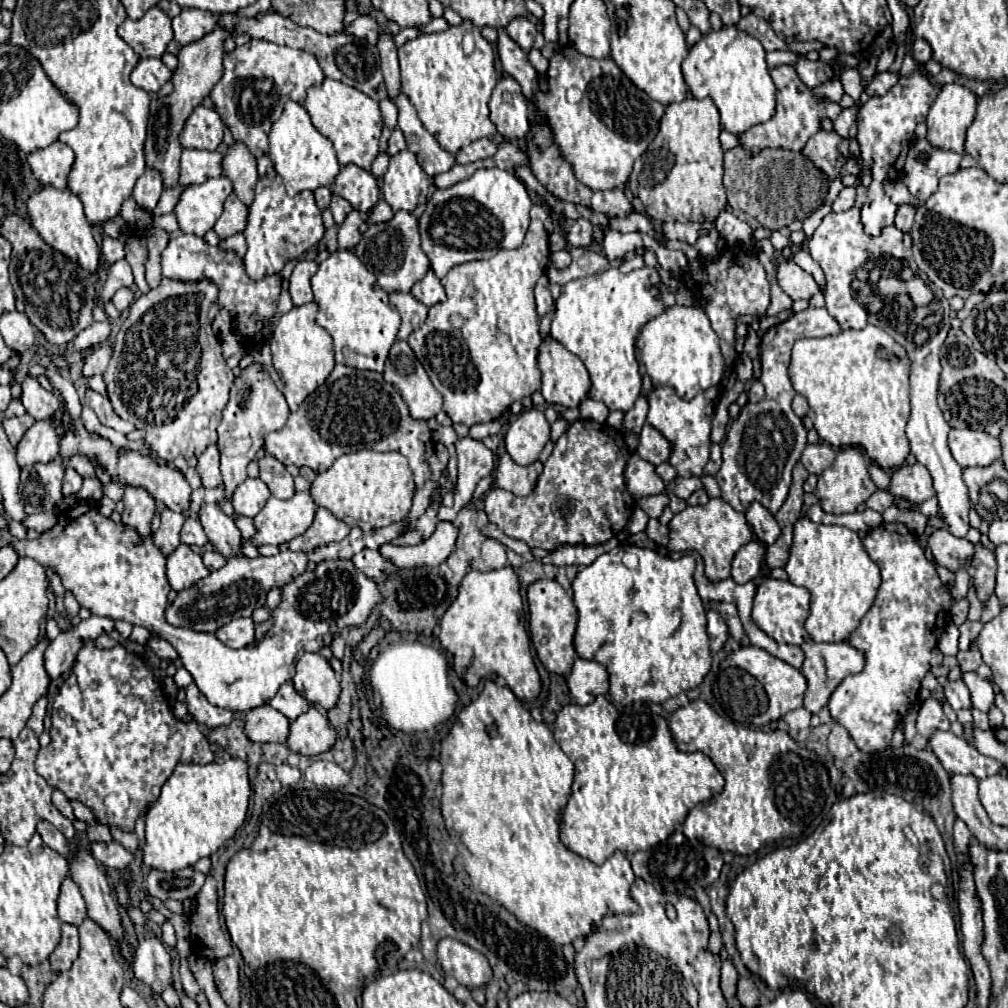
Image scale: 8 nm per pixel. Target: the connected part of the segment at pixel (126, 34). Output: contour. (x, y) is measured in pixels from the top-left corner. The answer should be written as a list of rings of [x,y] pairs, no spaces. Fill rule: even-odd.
[[[151,7],[141,19],[125,19],[119,25],[119,37],[131,45],[131,49],[141,57],[161,57],[173,39],[171,19],[159,9]]]

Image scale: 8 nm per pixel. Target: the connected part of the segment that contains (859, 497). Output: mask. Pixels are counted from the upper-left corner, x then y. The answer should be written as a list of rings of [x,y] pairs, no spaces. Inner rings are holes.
[[[845,447],[845,449],[841,449],[837,453],[833,465],[829,469],[825,469],[825,473],[819,477],[817,489],[815,489],[815,497],[819,499],[819,503],[821,503],[825,513],[841,515],[841,513],[853,513],[875,491],[877,491],[877,487],[875,487],[875,483],[871,481],[869,473],[867,473],[867,465],[865,465],[865,457],[863,457],[861,449]]]

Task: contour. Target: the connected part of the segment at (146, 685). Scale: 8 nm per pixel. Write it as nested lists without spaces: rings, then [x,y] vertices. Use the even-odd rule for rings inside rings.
[[[85,641],[85,645],[81,645],[81,649],[77,651],[77,657],[73,661],[73,667],[71,667],[71,673],[69,677],[65,679],[59,695],[55,697],[53,701],[53,709],[51,709],[51,729],[49,729],[49,735],[51,735],[51,743],[43,749],[39,749],[37,753],[37,773],[43,775],[47,779],[47,783],[59,791],[65,793],[67,799],[77,799],[81,803],[85,803],[97,817],[99,823],[103,825],[119,825],[123,827],[125,831],[133,831],[135,827],[135,819],[141,815],[141,811],[147,807],[147,805],[153,805],[155,799],[159,797],[159,791],[163,787],[163,783],[167,781],[167,777],[173,773],[175,765],[177,763],[211,763],[213,761],[213,753],[209,749],[209,741],[205,737],[205,733],[199,729],[199,725],[195,721],[191,723],[185,723],[185,721],[179,721],[173,717],[171,713],[171,707],[163,695],[163,689],[159,687],[159,683],[155,681],[155,675],[147,669],[147,665],[143,663],[141,657],[129,653],[123,645],[117,645],[113,649],[99,649],[95,645],[95,641]]]

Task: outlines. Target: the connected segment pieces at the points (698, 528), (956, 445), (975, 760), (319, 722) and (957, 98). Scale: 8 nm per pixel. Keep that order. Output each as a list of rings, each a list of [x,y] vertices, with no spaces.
[[[709,499],[707,505],[697,507],[685,507],[681,513],[675,513],[675,517],[669,521],[669,551],[697,551],[705,561],[705,575],[709,581],[717,583],[723,579],[729,579],[731,575],[731,561],[739,547],[749,543],[753,539],[753,531],[749,529],[749,523],[743,513],[735,511],[727,501]]]
[[[951,429],[949,447],[955,461],[961,467],[985,467],[1001,457],[1001,443],[985,431],[973,429]]]
[[[937,731],[929,745],[941,765],[949,773],[963,773],[963,775],[975,775],[977,779],[985,779],[989,775],[1001,773],[1001,765],[993,761],[993,757],[985,757],[973,749],[965,739],[953,735],[951,731]]]
[[[311,707],[307,713],[291,721],[287,745],[295,753],[313,757],[313,755],[331,751],[331,747],[335,745],[335,739],[337,739],[335,727],[329,723],[325,715],[319,713],[319,709]]]
[[[957,83],[943,85],[927,115],[927,141],[937,149],[963,153],[965,131],[973,123],[977,97]]]

